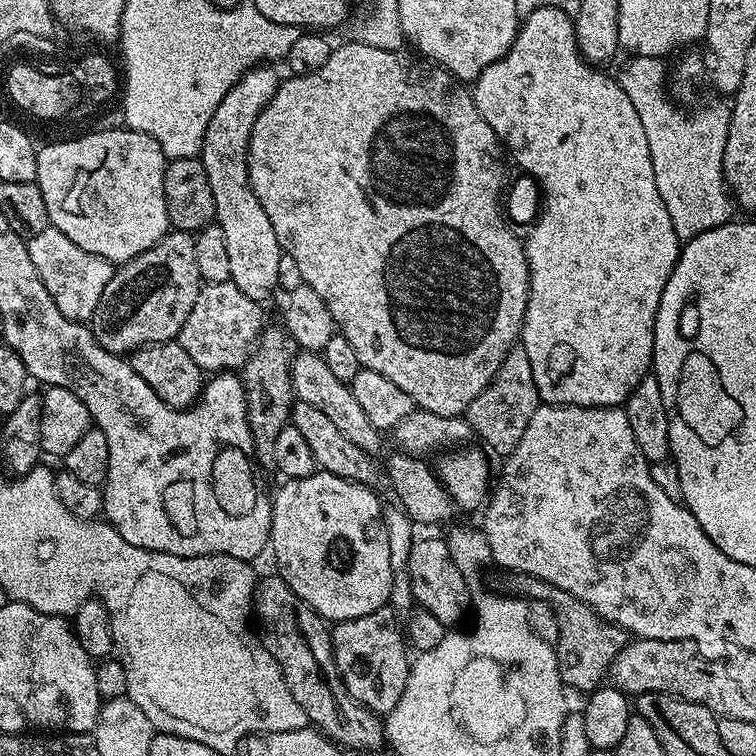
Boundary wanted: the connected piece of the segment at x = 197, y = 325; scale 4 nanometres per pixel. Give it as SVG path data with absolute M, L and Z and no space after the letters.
M231 280L204 284L194 302L194 310L190 310L190 318L186 318L182 326L178 343L182 346L182 350L186 350L186 354L190 354L190 358L194 358L194 362L205 374L219 374L243 369L250 354L260 343L266 327L264 312L260 308L263 308L261 301L246 298L246 294L242 294L242 290L238 290L238 286L234 286Z

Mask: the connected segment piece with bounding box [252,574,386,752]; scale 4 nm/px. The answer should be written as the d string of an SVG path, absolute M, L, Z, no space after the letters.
M278 574L257 579L256 593L252 596L254 624L258 629L260 643L265 650L280 663L280 672L286 678L286 686L290 686L290 694L294 694L294 702L302 706L309 725L323 732L333 744L341 749L353 748L356 752L372 752L375 748L384 748L386 744L385 721L366 706L362 706L346 690L340 677L336 660L332 656L332 634L323 616L320 616L309 604Z

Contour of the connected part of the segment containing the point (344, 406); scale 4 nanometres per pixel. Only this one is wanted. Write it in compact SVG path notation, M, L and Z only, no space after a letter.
M297 351L292 358L292 391L296 400L310 402L310 406L318 406L354 446L358 446L369 456L379 457L381 429L375 428L366 418L366 413L362 411L362 406L358 406L357 400L354 399L351 387L342 383L338 378L334 378L332 371L326 367L323 355L319 352Z

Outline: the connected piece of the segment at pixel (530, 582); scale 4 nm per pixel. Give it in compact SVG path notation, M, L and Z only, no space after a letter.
M520 576L517 581L515 591L521 597L546 602L554 610L554 618L558 618L558 642L554 647L561 680L569 689L577 688L581 694L595 692L607 677L614 658L618 658L625 646L624 629L609 624L593 608L586 606L586 602L574 598L574 594L566 594L566 590L558 590L558 586L550 586L550 582L542 582L533 576Z

